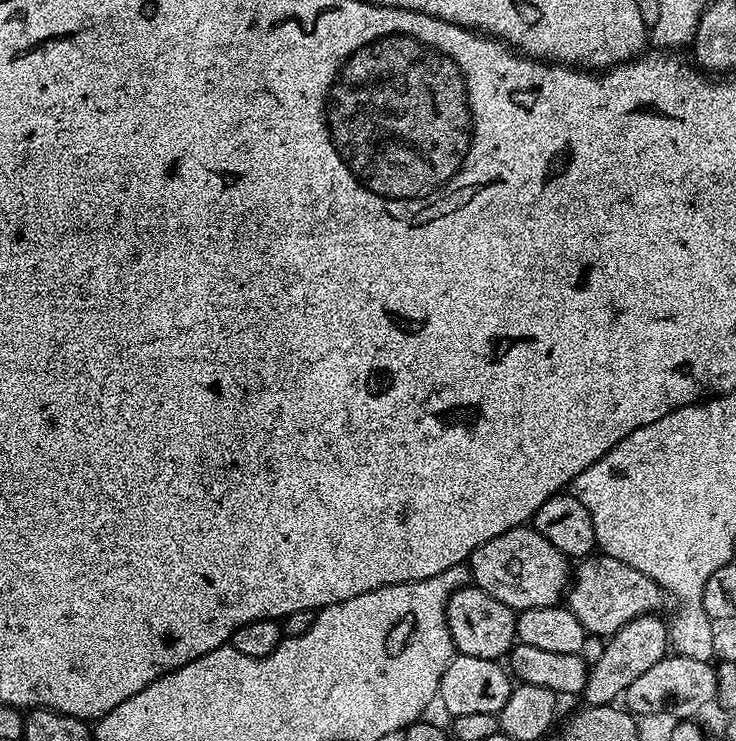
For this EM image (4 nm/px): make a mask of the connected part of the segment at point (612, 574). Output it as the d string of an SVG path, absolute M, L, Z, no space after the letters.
M593 554L581 559L580 564L575 565L574 575L566 589L566 606L582 622L585 633L605 638L612 636L626 622L630 622L639 616L646 616L657 611L663 600L666 600L666 593L663 588L642 570L634 570L634 566L626 566L618 558L610 558L603 554Z

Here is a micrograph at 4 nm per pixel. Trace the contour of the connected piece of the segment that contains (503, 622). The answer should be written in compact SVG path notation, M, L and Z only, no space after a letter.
M475 586L454 590L446 606L446 626L450 630L453 649L470 658L499 661L507 657L517 643L516 617L514 609L498 602L498 598L490 598L490 594Z

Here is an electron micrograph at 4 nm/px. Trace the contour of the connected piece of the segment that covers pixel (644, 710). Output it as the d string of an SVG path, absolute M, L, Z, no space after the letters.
M669 654L657 662L651 670L645 670L636 681L625 690L623 707L639 718L648 714L672 714L679 721L696 718L700 708L711 705L716 698L718 678L715 667L707 660L686 658Z

